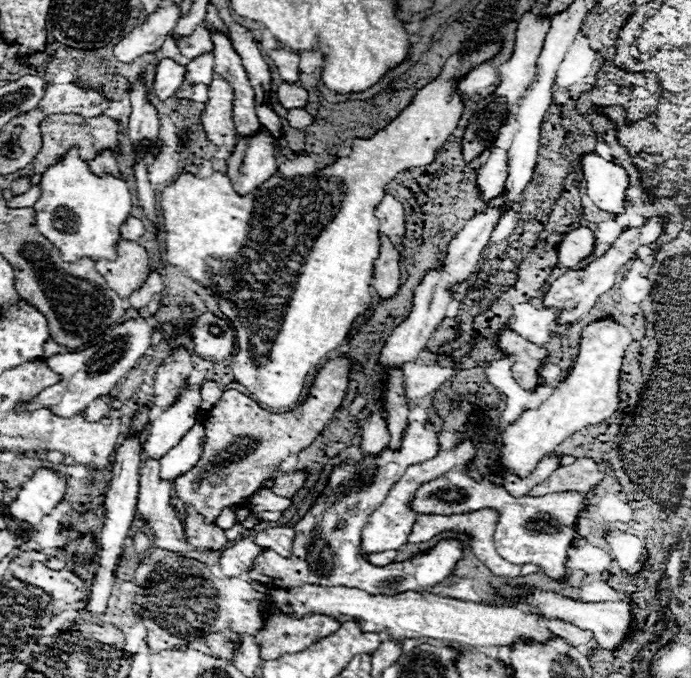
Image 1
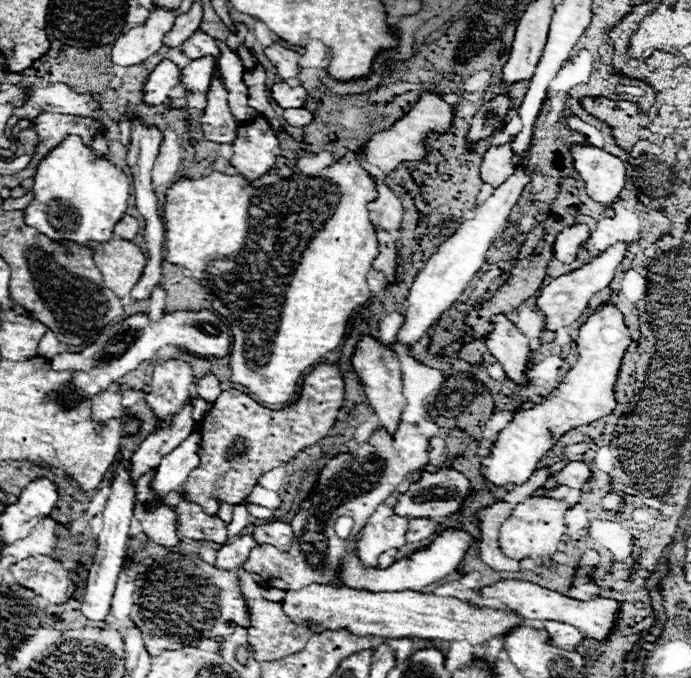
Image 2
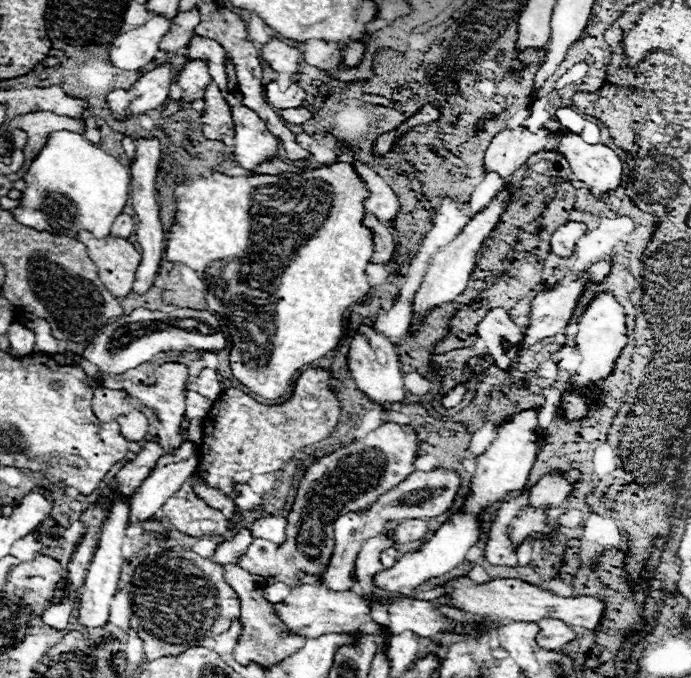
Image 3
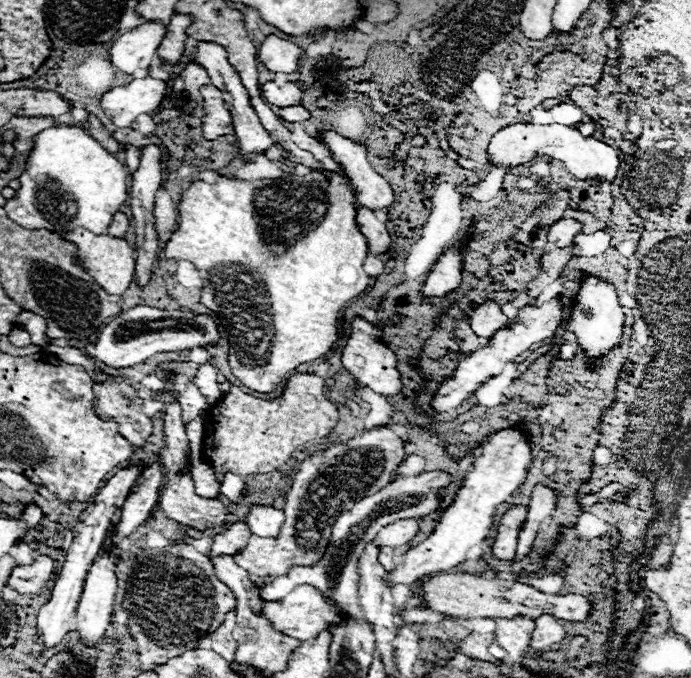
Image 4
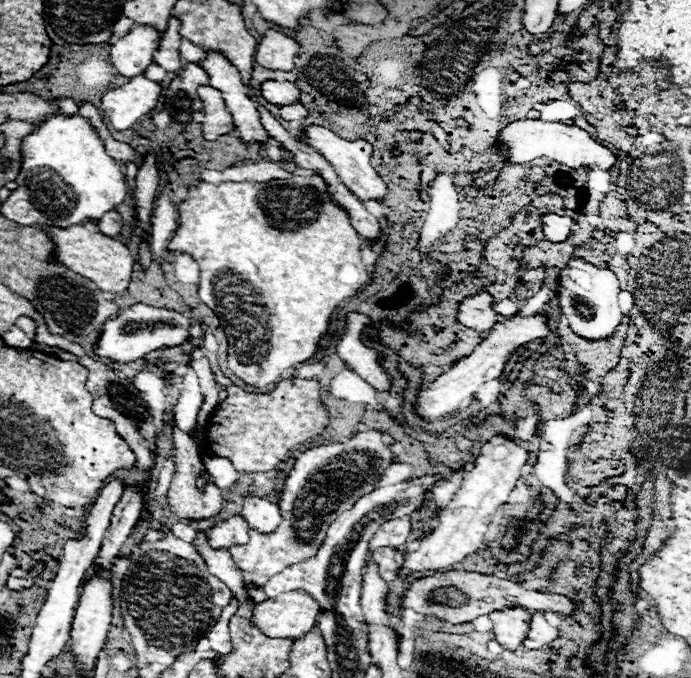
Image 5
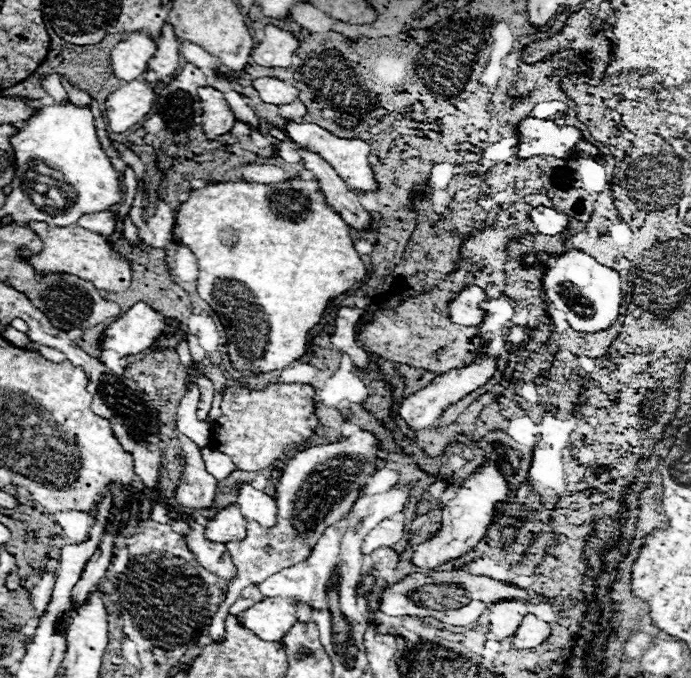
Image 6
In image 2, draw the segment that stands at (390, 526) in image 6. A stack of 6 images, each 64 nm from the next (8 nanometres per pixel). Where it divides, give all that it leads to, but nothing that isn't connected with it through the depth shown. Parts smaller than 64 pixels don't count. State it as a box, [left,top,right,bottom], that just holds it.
[406,518,436,542]

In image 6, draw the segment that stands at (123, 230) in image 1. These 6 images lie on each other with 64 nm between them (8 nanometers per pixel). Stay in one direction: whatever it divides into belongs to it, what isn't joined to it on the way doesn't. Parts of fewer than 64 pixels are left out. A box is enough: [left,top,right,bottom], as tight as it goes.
[78,210,116,236]

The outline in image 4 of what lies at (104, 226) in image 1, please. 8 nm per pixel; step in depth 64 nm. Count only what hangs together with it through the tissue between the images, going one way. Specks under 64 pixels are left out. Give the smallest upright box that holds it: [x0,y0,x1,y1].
[4,124,128,234]

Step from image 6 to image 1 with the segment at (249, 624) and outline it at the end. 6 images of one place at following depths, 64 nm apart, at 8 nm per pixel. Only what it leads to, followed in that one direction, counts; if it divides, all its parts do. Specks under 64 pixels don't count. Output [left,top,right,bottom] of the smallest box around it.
[288,586,552,646]

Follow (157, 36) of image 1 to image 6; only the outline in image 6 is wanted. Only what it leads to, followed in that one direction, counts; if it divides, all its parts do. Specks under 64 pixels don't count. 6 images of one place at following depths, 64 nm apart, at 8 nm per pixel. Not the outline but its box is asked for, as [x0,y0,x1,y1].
[110,32,156,82]

